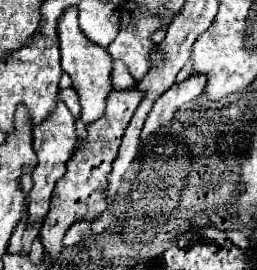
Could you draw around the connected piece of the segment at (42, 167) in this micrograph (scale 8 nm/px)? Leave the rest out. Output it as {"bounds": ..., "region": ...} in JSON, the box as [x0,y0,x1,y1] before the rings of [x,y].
{"bounds":[27,101,77,223],"region":[[[59,101],[57,109],[51,113],[49,119],[45,119],[45,123],[33,127],[33,149],[37,153],[37,165],[31,171],[33,177],[33,189],[29,191],[29,201],[27,201],[27,211],[29,211],[29,223],[41,223],[43,217],[49,211],[49,199],[51,199],[51,191],[55,187],[55,181],[59,177],[63,177],[65,173],[65,165],[71,159],[73,151],[77,147],[77,133],[75,133],[75,119],[73,115],[69,115],[69,109]]]}

